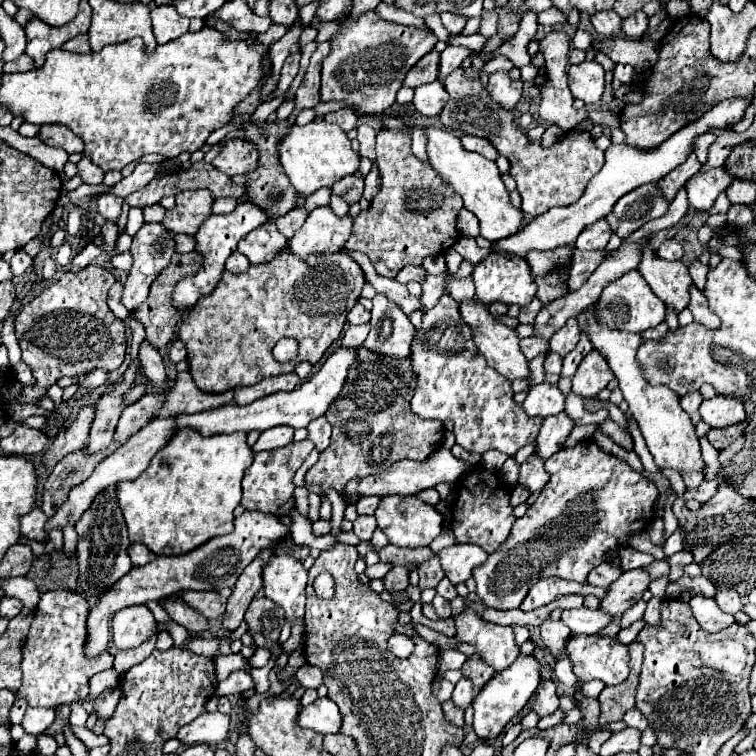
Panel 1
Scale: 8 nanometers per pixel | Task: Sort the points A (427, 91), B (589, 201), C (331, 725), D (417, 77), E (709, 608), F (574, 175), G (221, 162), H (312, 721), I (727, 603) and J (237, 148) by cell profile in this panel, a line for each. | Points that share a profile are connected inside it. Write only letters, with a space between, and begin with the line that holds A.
A
B
C H
D
E
F
G J
I

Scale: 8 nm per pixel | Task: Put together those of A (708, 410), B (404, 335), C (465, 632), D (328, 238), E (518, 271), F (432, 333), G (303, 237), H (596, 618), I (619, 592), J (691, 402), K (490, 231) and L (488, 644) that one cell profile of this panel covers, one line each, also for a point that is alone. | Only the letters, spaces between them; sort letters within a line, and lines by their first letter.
A
B
C L
D G
E
F
H
I
J
K

